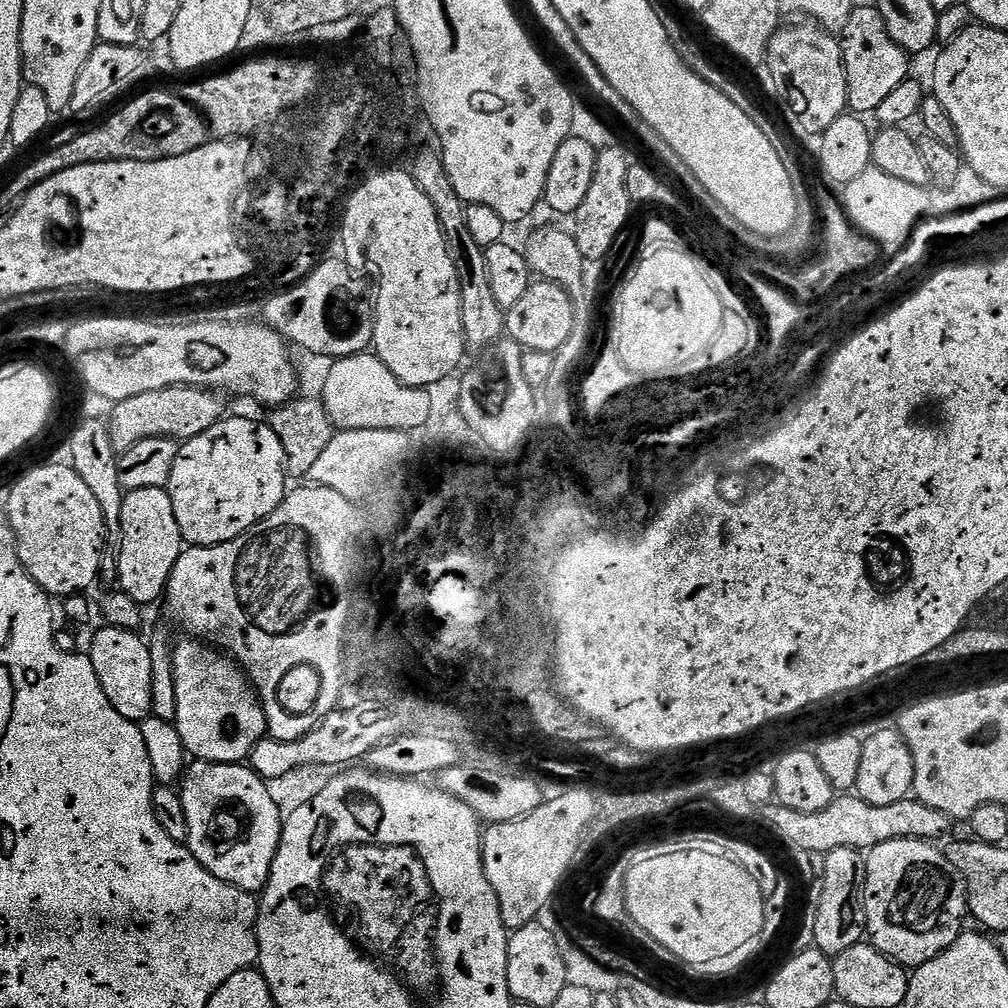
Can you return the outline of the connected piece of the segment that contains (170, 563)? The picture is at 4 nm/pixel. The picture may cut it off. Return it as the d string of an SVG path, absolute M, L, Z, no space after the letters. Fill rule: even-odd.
M146 488L124 493L120 519L120 552L116 556L119 591L130 594L142 606L167 593L168 579L186 545L167 488ZM160 596L160 597L159 597Z

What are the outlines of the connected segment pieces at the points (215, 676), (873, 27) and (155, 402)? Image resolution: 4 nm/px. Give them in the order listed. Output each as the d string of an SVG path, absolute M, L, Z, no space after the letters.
M184 638L177 648L171 649L171 653L176 691L174 723L187 755L215 764L238 764L247 761L254 746L265 739L268 714L244 669L215 647L196 638Z
M876 6L853 7L850 18L844 23L839 41L846 70L848 108L856 114L875 113L876 108L882 106L882 102L886 102L887 96L893 90L898 90L898 86L902 86L904 80L909 79L909 53L901 49L891 38L886 22Z
M174 385L172 388L150 390L125 401L118 401L112 408L110 427L114 446L123 450L143 439L168 437L177 442L193 440L198 434L210 430L225 415L224 400L219 391L190 385Z

